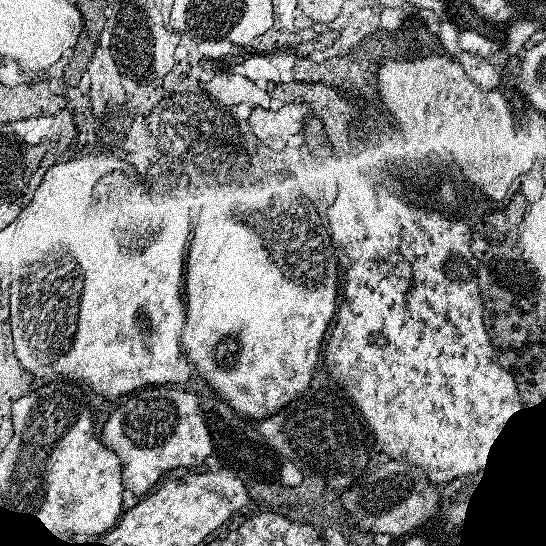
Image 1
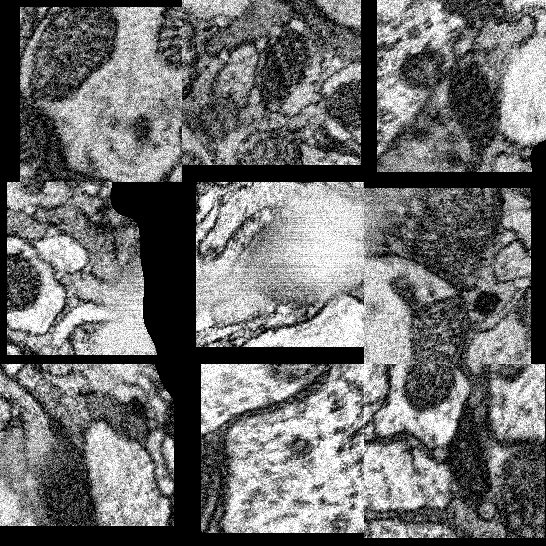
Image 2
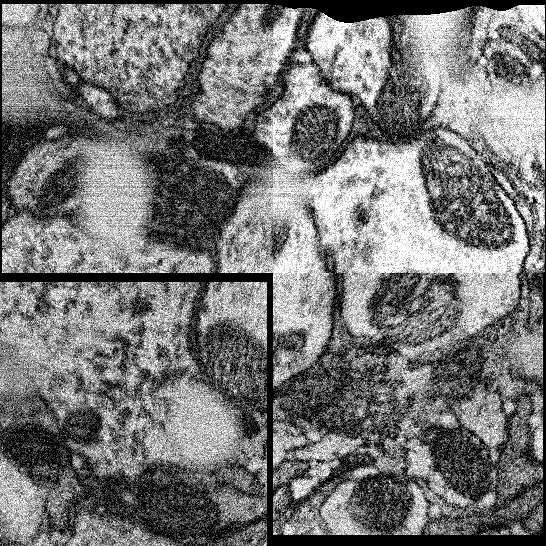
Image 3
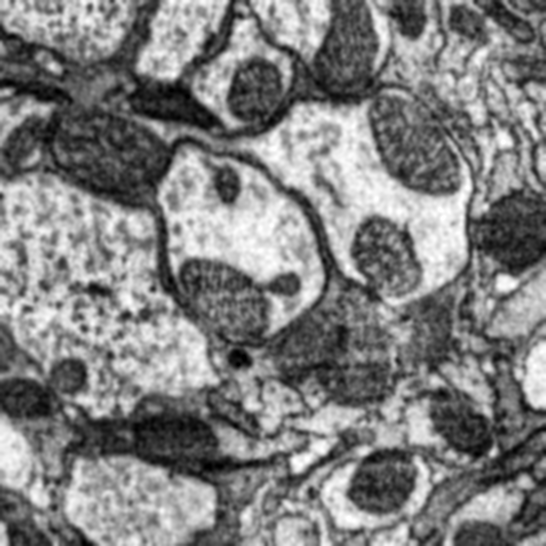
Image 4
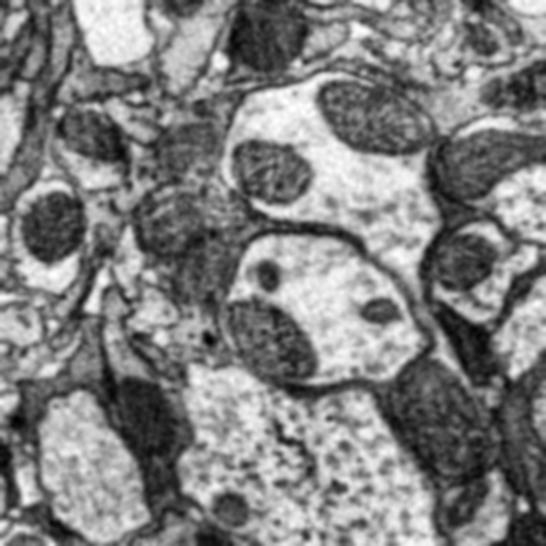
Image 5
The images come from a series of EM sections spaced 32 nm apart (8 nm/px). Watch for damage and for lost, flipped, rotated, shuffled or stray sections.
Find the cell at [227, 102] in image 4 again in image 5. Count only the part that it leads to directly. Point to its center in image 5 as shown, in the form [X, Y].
[475, 289]

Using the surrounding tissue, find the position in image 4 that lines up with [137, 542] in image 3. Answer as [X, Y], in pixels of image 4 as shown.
[133, 475]

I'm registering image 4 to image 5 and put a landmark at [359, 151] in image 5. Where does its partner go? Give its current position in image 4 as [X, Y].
[387, 169]

